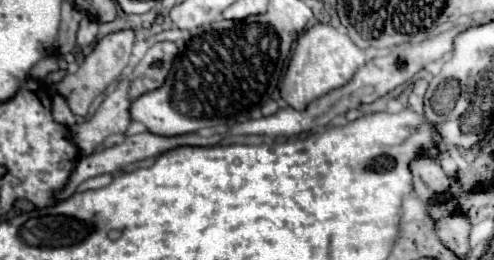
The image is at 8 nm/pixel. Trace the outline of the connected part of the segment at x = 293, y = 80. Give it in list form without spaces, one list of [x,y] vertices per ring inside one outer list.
[[[314,24],[296,40],[292,60],[280,84],[280,96],[294,110],[304,110],[316,98],[346,84],[364,62],[364,52],[344,32],[328,24]]]

